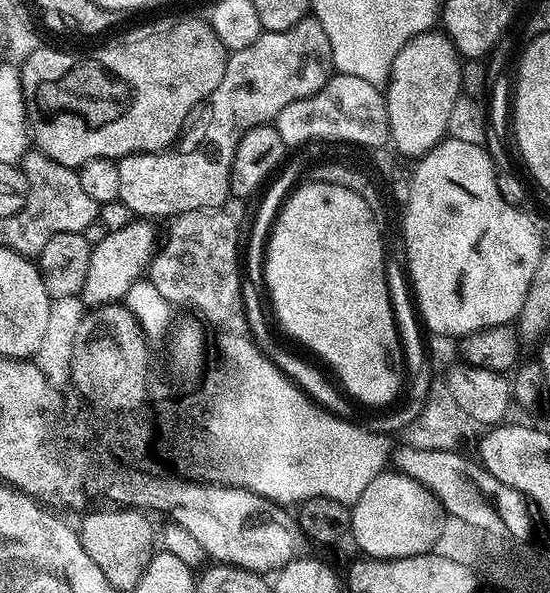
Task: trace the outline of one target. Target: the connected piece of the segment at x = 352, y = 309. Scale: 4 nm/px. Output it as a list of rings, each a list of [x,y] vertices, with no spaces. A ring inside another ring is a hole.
[[[301,182],[276,215],[262,262],[268,295],[281,329],[325,359],[340,378],[339,386],[357,404],[369,403],[372,407],[395,404],[400,386],[402,391],[406,383],[404,351],[388,295],[383,237],[374,213],[358,193],[342,185]]]

